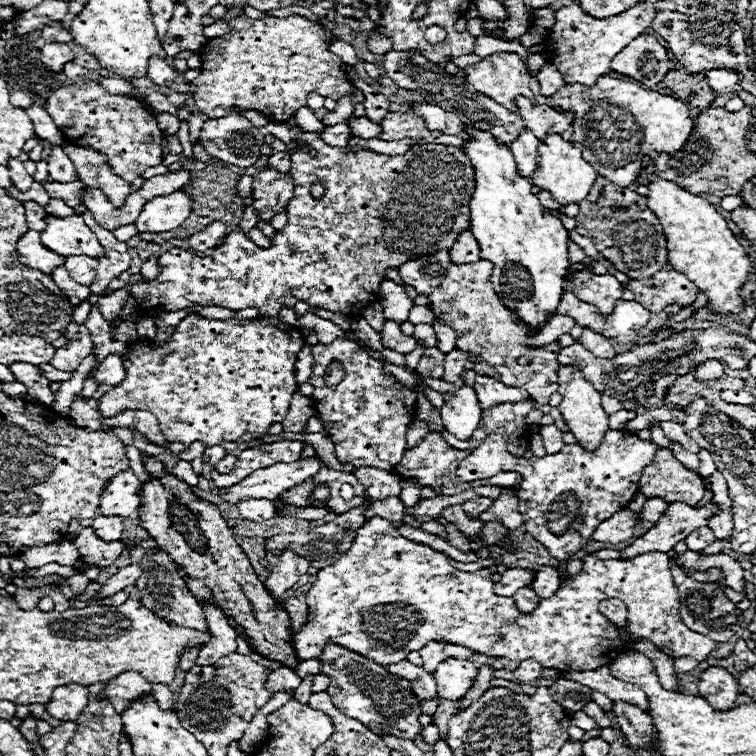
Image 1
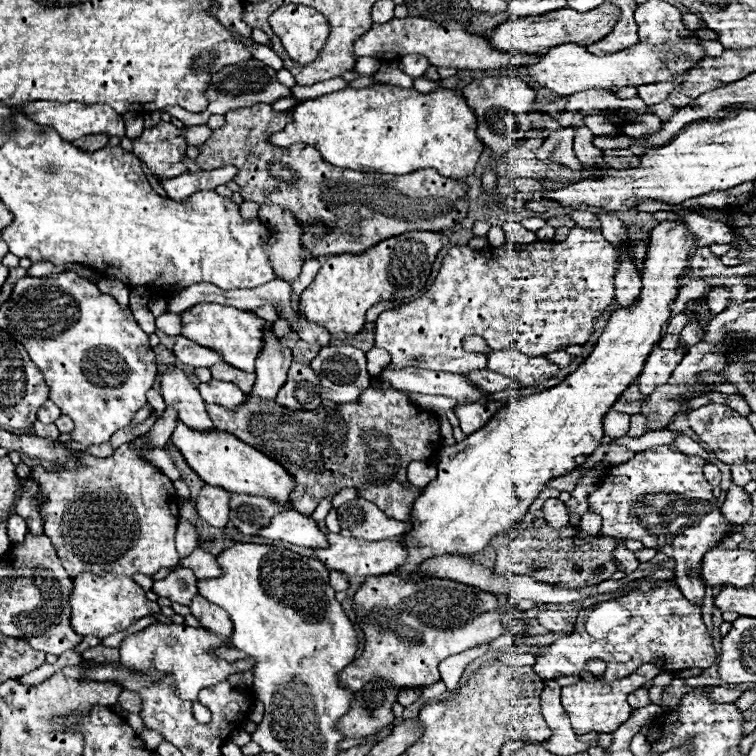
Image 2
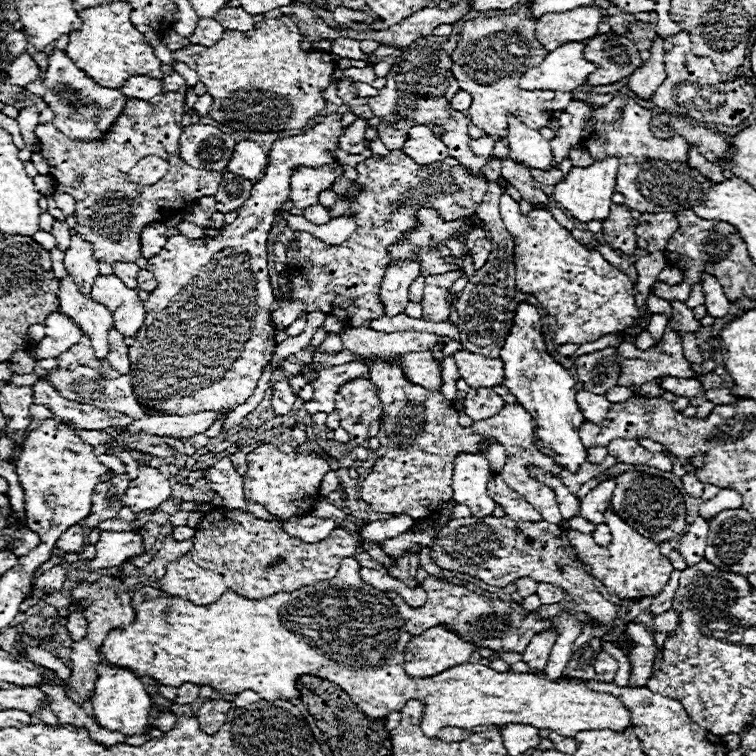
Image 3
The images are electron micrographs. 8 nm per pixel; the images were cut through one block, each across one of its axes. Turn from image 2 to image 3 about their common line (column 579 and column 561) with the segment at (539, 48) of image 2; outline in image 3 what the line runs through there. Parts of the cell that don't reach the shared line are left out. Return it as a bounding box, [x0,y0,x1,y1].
[536,6,602,50]

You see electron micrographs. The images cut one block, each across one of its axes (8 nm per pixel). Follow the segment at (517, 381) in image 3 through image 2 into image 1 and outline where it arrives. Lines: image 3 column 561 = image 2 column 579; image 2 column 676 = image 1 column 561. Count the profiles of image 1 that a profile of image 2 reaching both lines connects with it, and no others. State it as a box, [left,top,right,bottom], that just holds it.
[464,126,568,328]

